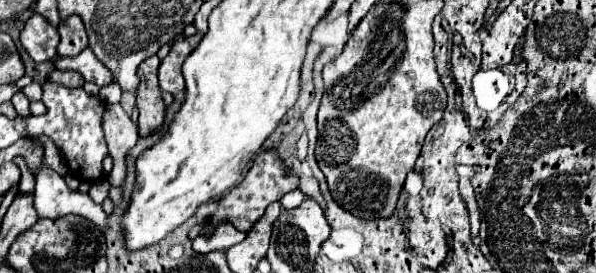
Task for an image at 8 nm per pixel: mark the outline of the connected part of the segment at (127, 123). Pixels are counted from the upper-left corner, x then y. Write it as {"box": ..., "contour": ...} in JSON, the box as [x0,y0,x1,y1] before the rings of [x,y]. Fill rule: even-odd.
{"box":[103,104,139,186],"contour":[[[121,104],[105,106],[103,114],[103,130],[105,140],[109,146],[109,154],[113,156],[113,172],[109,174],[109,182],[113,186],[121,186],[125,178],[125,154],[135,146],[139,140],[139,130],[125,114]]]}

